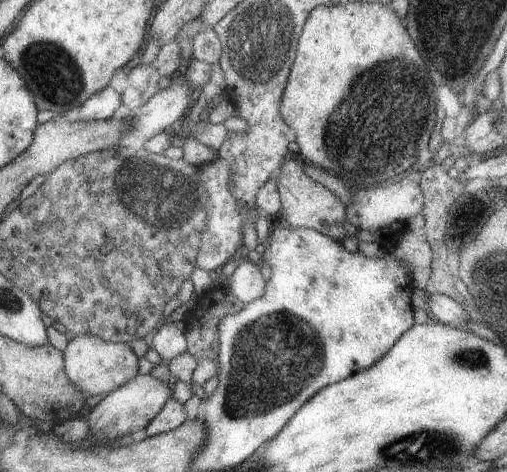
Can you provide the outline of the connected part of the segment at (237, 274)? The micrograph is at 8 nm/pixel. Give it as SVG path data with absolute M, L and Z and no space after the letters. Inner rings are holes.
M244 258L235 267L225 288L235 300L241 301L245 305L261 297L265 285L259 267Z

